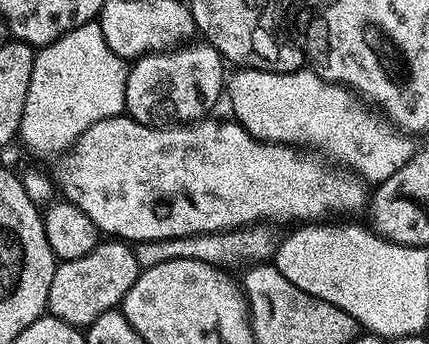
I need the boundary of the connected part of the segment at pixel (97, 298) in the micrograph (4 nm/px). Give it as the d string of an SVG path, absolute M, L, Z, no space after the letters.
M104 239L88 255L60 261L50 283L47 312L77 327L90 326L98 315L113 312L142 272L142 264L132 249L131 244L119 239Z

